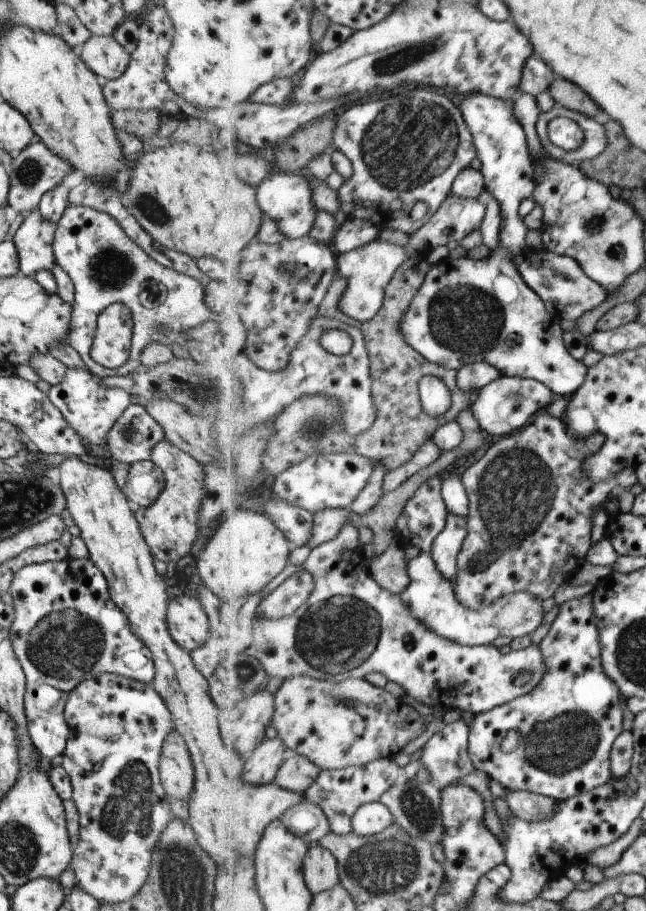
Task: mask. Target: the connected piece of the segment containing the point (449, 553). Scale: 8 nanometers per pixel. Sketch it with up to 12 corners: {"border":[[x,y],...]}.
{"border":[[449,514],[431,558],[457,586],[458,557],[468,536],[466,518]]}

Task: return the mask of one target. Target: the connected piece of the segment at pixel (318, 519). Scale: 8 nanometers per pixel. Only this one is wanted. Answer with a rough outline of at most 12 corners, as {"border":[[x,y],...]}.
{"border":[[327,509],[314,515],[313,549],[339,536],[349,509]]}

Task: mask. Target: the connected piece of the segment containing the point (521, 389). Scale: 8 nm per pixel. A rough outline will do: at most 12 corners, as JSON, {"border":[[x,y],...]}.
{"border":[[503,375],[471,412],[489,437],[528,426],[554,402],[540,381]]}

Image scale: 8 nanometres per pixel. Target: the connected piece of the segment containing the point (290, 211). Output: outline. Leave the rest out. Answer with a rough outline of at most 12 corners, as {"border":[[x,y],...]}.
{"border":[[275,172],[257,202],[289,239],[313,231],[317,206],[303,173]]}

